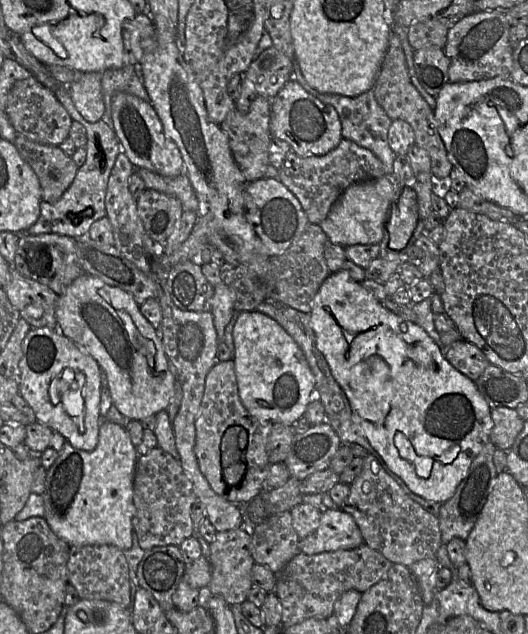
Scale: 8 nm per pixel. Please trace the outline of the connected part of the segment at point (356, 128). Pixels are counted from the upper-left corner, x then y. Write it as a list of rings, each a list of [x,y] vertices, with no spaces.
[[[296,55],[292,63],[293,79],[295,79],[308,93],[315,96],[318,100],[325,104],[331,105],[336,109],[341,121],[343,138],[351,140],[359,146],[372,151],[382,162],[385,175],[393,175],[393,163],[396,154],[393,152],[388,142],[388,131],[392,120],[388,117],[384,109],[377,102],[373,89],[355,97],[321,93],[307,83],[298,64]]]

